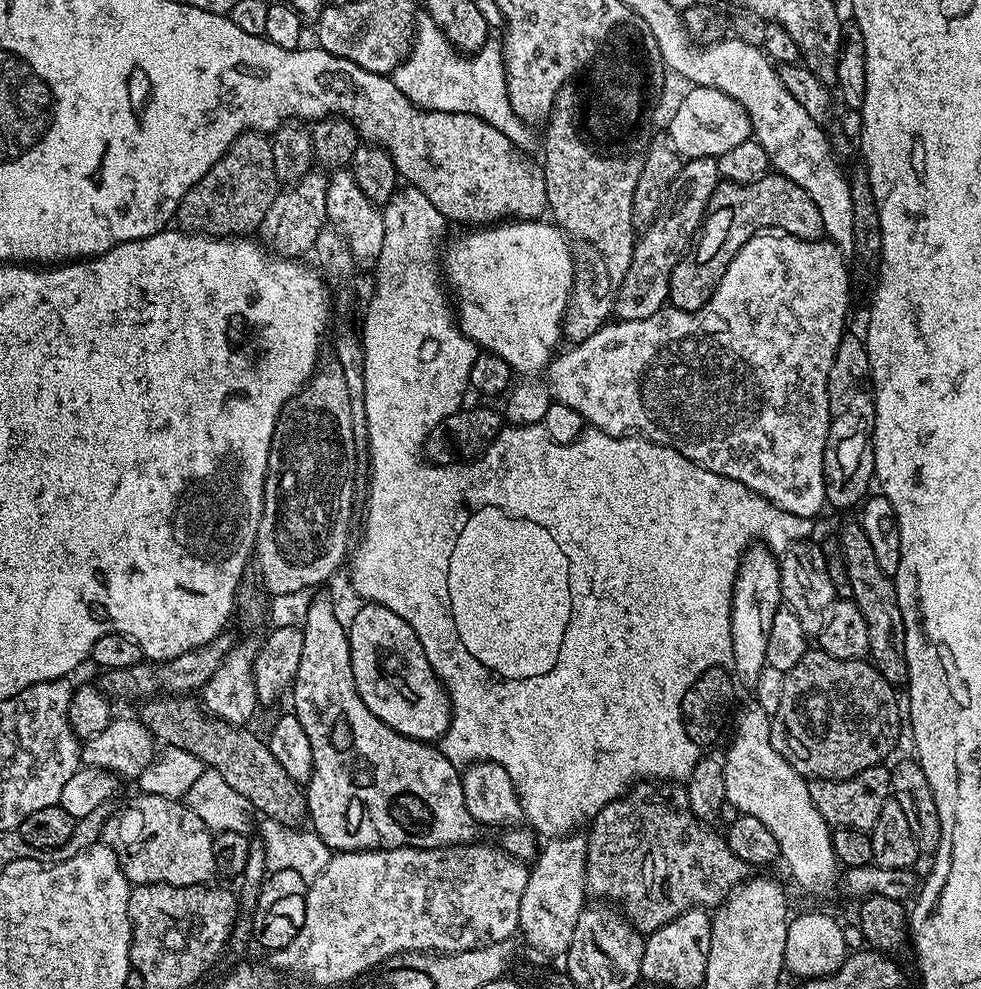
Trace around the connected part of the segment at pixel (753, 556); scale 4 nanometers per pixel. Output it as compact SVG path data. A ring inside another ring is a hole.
M749 547L740 559L740 569L732 591L732 659L734 672L741 681L752 684L766 672L766 638L770 622L782 606L780 598L780 561L768 548Z

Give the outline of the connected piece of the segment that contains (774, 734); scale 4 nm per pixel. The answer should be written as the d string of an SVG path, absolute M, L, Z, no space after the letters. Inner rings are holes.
M810 650L802 658L802 662L798 662L798 666L794 666L794 670L783 673L780 684L780 697L776 700L776 712L771 713L770 719L770 742L774 746L774 750L778 750L778 754L782 754L782 758L786 758L786 762L790 762L790 766L794 766L794 770L798 775L813 780L848 780L852 776L857 776L862 770L874 768L885 763L884 758L893 750L896 740L900 734L900 720L902 724L902 708L898 706L896 700L897 692L895 687L889 683L887 678L878 674L878 670L867 659L863 660L843 660L842 658L834 658L830 654L819 650Z

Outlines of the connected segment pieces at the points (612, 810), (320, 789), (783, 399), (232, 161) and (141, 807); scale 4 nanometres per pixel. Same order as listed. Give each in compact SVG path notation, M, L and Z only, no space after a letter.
M651 781L634 784L620 798L607 803L589 823L584 871L587 891L615 905L641 934L658 930L691 908L719 908L737 886L749 879L752 868L730 850L723 835L718 836L706 828L709 827L699 821L690 808L683 785L674 782L656 785Z
M313 595L309 604L309 612L302 625L304 632L302 658L298 665L296 679L293 680L290 689L292 704L296 707L293 708L294 715L298 718L298 722L302 722L302 730L306 730L306 738L310 738L310 751L314 754L314 770L306 785L307 819L310 821L311 831L316 832L318 838L322 838L322 842L326 842L326 846L337 853L373 852L379 848L449 848L455 844L473 843L477 839L478 825L470 814L470 810L466 810L464 805L461 773L458 771L457 765L452 764L450 758L441 754L435 743L406 738L402 734L390 730L390 726L386 726L384 722L374 718L374 714L370 714L370 710L366 710L366 702L362 702L362 698L354 686L354 670L350 666L350 650L348 649L348 634L345 625L342 620L340 624L339 618L336 617L336 608L332 605L331 598L319 595Z
M761 230L745 242L742 250L738 250L738 254L734 254L714 294L708 299L706 306L702 306L697 312L683 312L677 308L665 306L650 314L650 318L645 320L617 319L615 322L605 324L598 330L598 334L590 334L590 338L586 338L581 344L565 347L559 354L553 355L546 369L546 372L558 374L558 382L554 382L556 386L550 393L551 399L555 403L565 404L571 406L573 410L578 410L584 421L591 427L597 428L599 432L605 432L611 436L639 434L645 440L652 440L667 448L676 448L678 454L690 458L690 462L714 474L730 478L734 482L742 482L742 486L754 490L774 506L790 514L816 518L816 515L826 508L824 451L826 434L830 430L830 398L828 397L830 366L834 366L834 354L838 350L838 342L846 334L844 323L848 320L848 266L844 260L846 260L845 253L827 238L803 240L797 236L781 234L776 230Z
M244 132L229 146L226 154L222 154L222 158L206 170L204 177L190 189L186 198L182 198L174 220L181 229L199 230L205 236L232 238L237 234L252 234L259 229L262 218L266 218L266 210L270 210L270 202L274 202L280 191L282 181L276 172L269 137L263 132Z
M136 794L125 808L120 808L109 815L104 834L103 843L114 850L122 870L126 874L129 884L169 884L170 886L194 886L195 884L207 885L211 876L217 875L212 849L212 829L188 808L183 799L170 797Z

